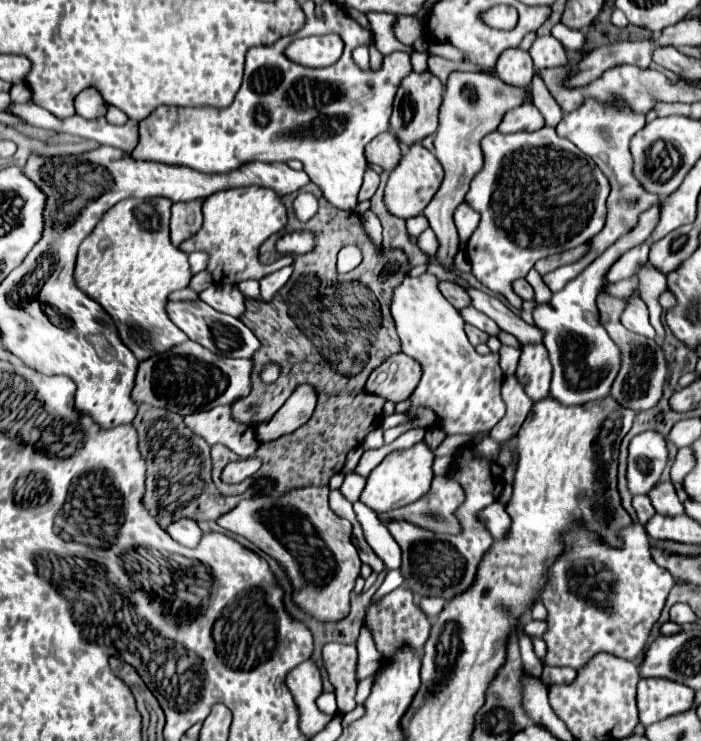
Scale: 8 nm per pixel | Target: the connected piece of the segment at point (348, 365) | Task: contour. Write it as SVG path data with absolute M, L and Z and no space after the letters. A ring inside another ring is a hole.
M308 183L302 191L320 195L320 209L308 223L300 223L292 207L296 193L284 195L282 203L288 209L288 225L284 227L284 233L310 229L316 233L316 247L306 255L294 255L294 273L272 301L246 299L246 313L240 319L260 339L262 347L252 357L252 391L248 397L232 405L232 417L256 427L260 421L270 419L302 383L312 385L322 403L316 403L310 421L302 429L276 441L262 443L254 455L262 461L262 467L238 485L226 485L220 479L222 467L236 461L236 455L224 445L214 445L212 479L222 495L242 495L258 479L270 479L280 493L300 487L328 485L328 479L342 471L348 451L358 447L360 439L382 423L382 407L386 401L364 389L370 371L390 355L402 351L390 315L390 301L392 291L408 277L408 257L402 251L378 249L372 239L368 239L360 215L356 211L332 207L314 183ZM350 243L360 247L364 259L354 271L340 275L336 271L336 253ZM386 269L390 269L390 273L384 275ZM368 337L382 337L382 349L380 345L370 343ZM268 361L280 365L280 377L274 383L264 383L260 379L260 371Z

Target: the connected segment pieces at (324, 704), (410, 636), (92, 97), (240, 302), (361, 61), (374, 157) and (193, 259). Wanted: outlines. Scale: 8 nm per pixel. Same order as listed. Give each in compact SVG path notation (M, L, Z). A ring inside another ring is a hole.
M322 693L322 695L318 697L318 707L320 707L324 713L328 713L328 715L336 715L338 709L336 709L336 697L334 697L334 693Z
M406 587L394 589L380 603L368 607L366 623L372 629L376 649L382 653L382 657L390 657L400 647L410 647L412 651L420 653L430 635L430 621L428 621L426 613L414 603L412 591L408 591Z
M86 89L84 93L80 93L76 97L76 113L80 117L86 119L94 119L94 117L105 116L107 113L107 105L104 99L100 97L100 93L96 93L94 89Z
M210 285L200 293L200 299L210 307L228 313L232 317L240 317L244 313L244 295L236 285Z
M363 46L361 48L356 48L353 51L353 59L354 62L362 69L362 70L368 70L370 68L370 56L369 56L369 50L366 46Z
M390 131L380 133L376 139L372 139L366 145L366 159L368 159L368 163L380 165L386 171L392 171L400 163L400 157L402 157L402 151L400 151L398 139Z
M200 251L200 253L190 253L190 255L188 255L188 261L190 261L190 271L192 271L192 275L196 275L196 273L200 273L200 271L206 269L206 265L208 265L208 253L204 253L204 251Z

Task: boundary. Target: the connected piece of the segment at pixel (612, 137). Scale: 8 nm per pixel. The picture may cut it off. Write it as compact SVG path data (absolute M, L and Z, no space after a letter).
M584 99L584 103L576 111L566 113L562 117L562 121L556 125L556 133L560 137L572 141L584 155L588 155L600 167L600 171L604 171L604 175L610 181L610 195L608 195L608 213L606 213L604 229L600 231L600 235L596 235L588 241L588 253L582 259L578 259L576 263L564 265L564 267L544 275L544 283L552 291L564 289L564 285L568 281L572 281L574 277L578 277L584 271L584 267L588 267L588 263L592 263L612 243L616 243L620 237L624 237L628 231L632 231L632 227L636 227L636 223L638 223L638 217L644 211L648 211L648 207L658 203L658 197L644 191L644 187L640 187L640 181L632 175L630 139L636 135L636 131L644 129L644 125L646 125L646 115L632 111L624 103L608 103L606 105L606 103L600 103L598 99Z

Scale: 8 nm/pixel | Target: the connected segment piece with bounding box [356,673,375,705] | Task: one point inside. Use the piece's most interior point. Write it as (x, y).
(364, 687)

